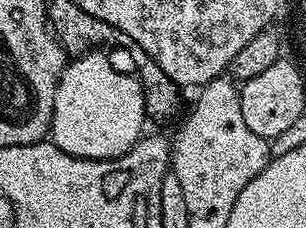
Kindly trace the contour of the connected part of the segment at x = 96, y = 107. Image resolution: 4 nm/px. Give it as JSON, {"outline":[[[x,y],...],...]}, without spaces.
{"outline":[[[88,52],[68,63],[53,102],[50,143],[77,158],[108,160],[125,154],[144,135],[143,120],[148,119],[138,76],[118,72],[101,53]]]}

